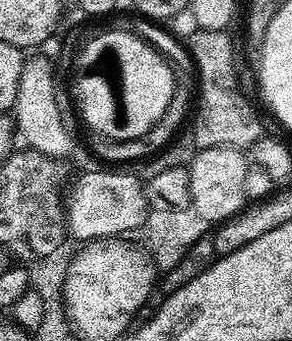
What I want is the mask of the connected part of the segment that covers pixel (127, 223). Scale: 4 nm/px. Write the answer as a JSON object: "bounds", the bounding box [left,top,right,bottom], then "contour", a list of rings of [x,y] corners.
{"bounds":[66,169,150,241],"contour":[[[124,169],[88,171],[76,184],[72,196],[66,199],[66,231],[79,241],[91,241],[105,237],[124,237],[135,229],[143,228],[150,214],[144,196],[144,183],[135,174],[127,175]]]}

